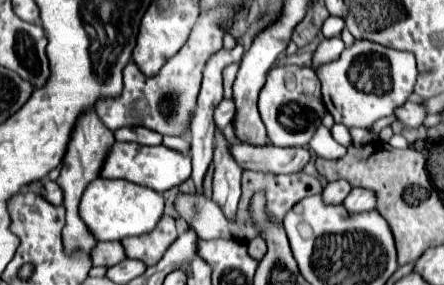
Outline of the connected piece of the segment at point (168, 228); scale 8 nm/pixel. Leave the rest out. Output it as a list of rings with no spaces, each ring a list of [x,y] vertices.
[[[164,215],[154,231],[140,237],[126,237],[122,239],[122,245],[130,259],[140,259],[146,265],[156,265],[176,237],[176,221],[170,215]]]

